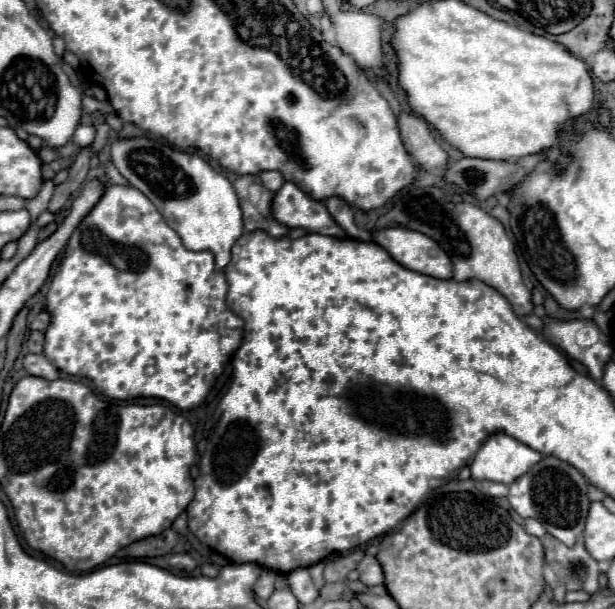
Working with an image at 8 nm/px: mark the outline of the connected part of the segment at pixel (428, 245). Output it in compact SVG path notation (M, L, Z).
M386 228L372 232L372 240L402 266L434 276L440 280L450 280L452 278L452 264L450 256L438 246L436 240L430 240L430 236L408 230L408 228Z

